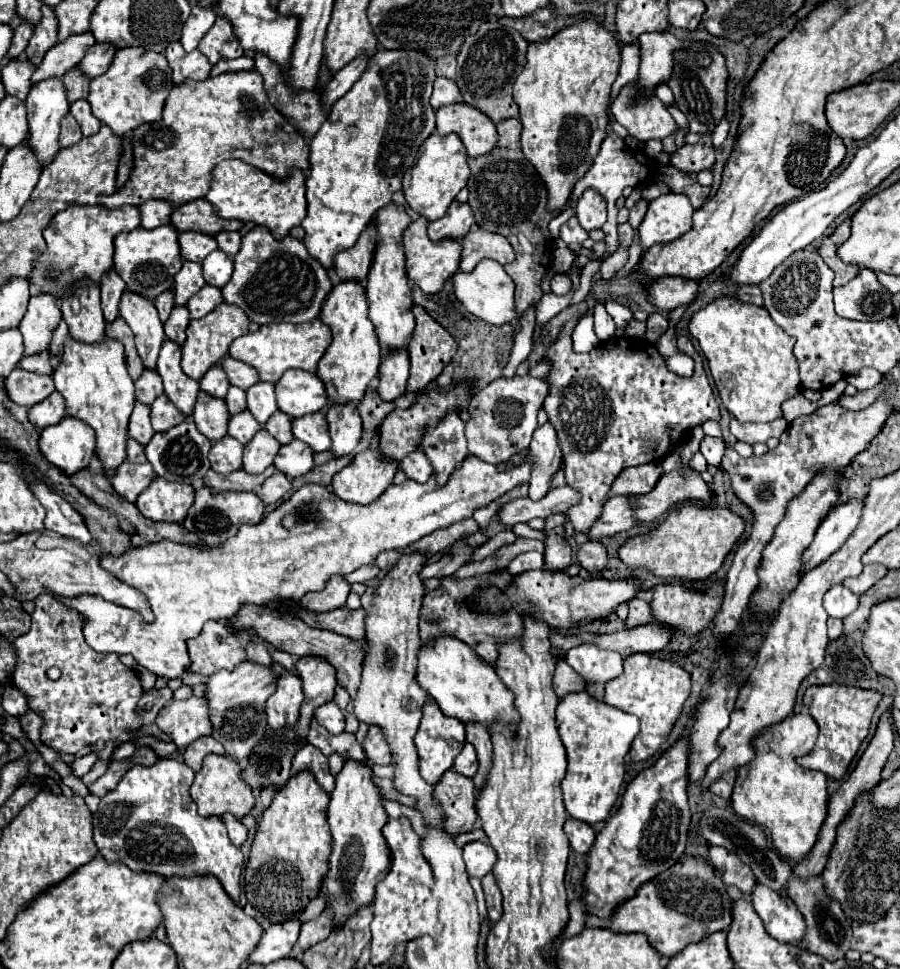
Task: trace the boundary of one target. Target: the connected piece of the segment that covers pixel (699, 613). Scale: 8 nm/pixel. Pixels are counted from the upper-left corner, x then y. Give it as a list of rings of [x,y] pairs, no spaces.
[[[667,582],[667,584],[659,584],[653,588],[653,600],[651,600],[651,608],[653,608],[653,618],[657,622],[669,624],[671,628],[685,632],[685,634],[697,634],[703,628],[707,628],[711,624],[711,620],[715,618],[717,610],[721,608],[723,602],[723,582],[713,582],[709,586],[709,594],[699,592],[699,590],[689,590],[683,586],[683,582]]]

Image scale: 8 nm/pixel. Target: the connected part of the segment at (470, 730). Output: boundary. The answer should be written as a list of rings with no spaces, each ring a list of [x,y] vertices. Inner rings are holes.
[[[465,726],[465,732],[467,732],[467,742],[471,742],[477,750],[477,758],[479,758],[479,770],[473,778],[475,782],[475,788],[481,790],[485,786],[485,780],[487,780],[487,774],[489,774],[489,768],[491,768],[491,736],[489,736],[489,730],[485,726]]]

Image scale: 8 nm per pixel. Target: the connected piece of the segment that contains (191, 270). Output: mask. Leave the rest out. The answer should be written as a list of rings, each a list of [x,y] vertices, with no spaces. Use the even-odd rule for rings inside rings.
[[[183,262],[183,268],[179,270],[179,274],[175,274],[175,306],[185,306],[187,300],[201,290],[201,286],[205,284],[203,280],[203,270],[201,264],[195,262]]]

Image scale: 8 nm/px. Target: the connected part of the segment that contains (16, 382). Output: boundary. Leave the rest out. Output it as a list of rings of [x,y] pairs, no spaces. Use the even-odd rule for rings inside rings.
[[[19,366],[5,378],[5,390],[7,396],[21,406],[31,408],[33,404],[43,402],[53,390],[53,378],[51,376],[41,376],[41,374],[31,374],[27,370],[21,370]]]

